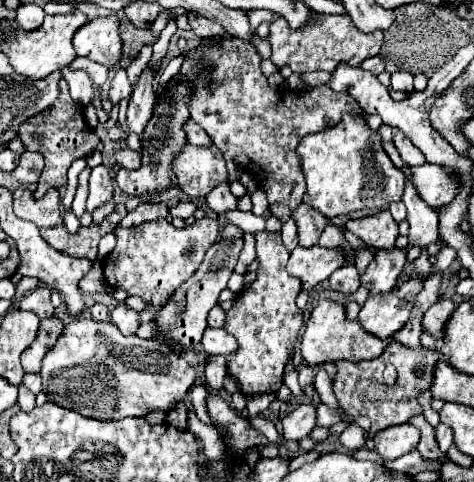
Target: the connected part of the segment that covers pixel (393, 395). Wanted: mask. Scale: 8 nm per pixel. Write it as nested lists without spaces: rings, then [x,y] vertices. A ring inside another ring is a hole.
[[[390,342],[386,350],[374,360],[358,362],[358,364],[336,362],[338,374],[334,380],[334,394],[338,398],[338,404],[348,418],[368,416],[370,418],[370,438],[374,438],[380,430],[394,426],[394,424],[404,424],[412,416],[416,416],[416,412],[422,412],[416,396],[420,390],[430,388],[438,358],[440,358],[438,352],[424,350],[424,348],[410,350],[396,342]],[[386,364],[392,364],[398,372],[398,378],[392,386],[386,386],[382,380],[382,370]]]

